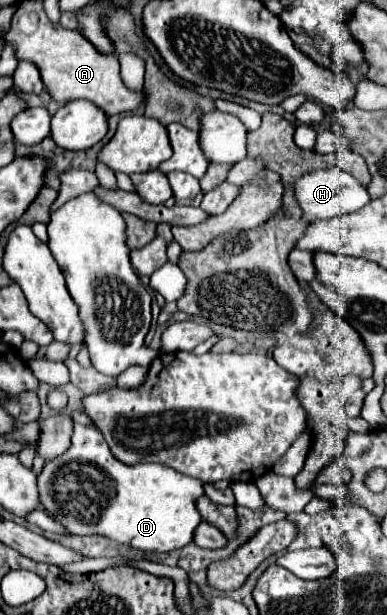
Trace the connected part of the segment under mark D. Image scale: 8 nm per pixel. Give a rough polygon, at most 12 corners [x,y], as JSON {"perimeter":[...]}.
{"perimeter":[[74,423],[38,475],[74,535],[140,551],[194,539],[202,481],[122,465]]}

